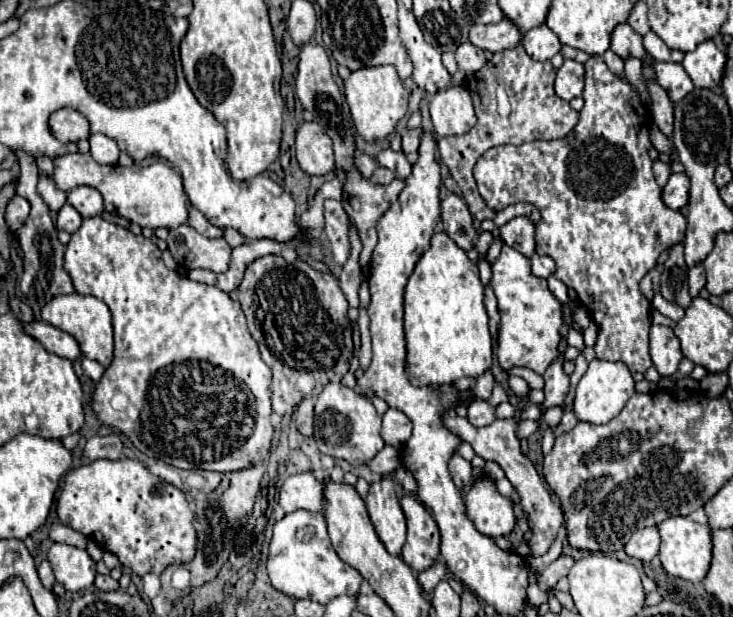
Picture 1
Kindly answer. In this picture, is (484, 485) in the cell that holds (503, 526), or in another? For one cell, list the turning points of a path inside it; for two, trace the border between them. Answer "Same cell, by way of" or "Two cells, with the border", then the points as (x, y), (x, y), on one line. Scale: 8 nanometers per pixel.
Same cell, by way of (503, 521)

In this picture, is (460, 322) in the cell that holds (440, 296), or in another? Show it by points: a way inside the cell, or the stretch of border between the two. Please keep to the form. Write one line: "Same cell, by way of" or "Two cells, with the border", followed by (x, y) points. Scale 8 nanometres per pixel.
Same cell, by way of (443, 308)

